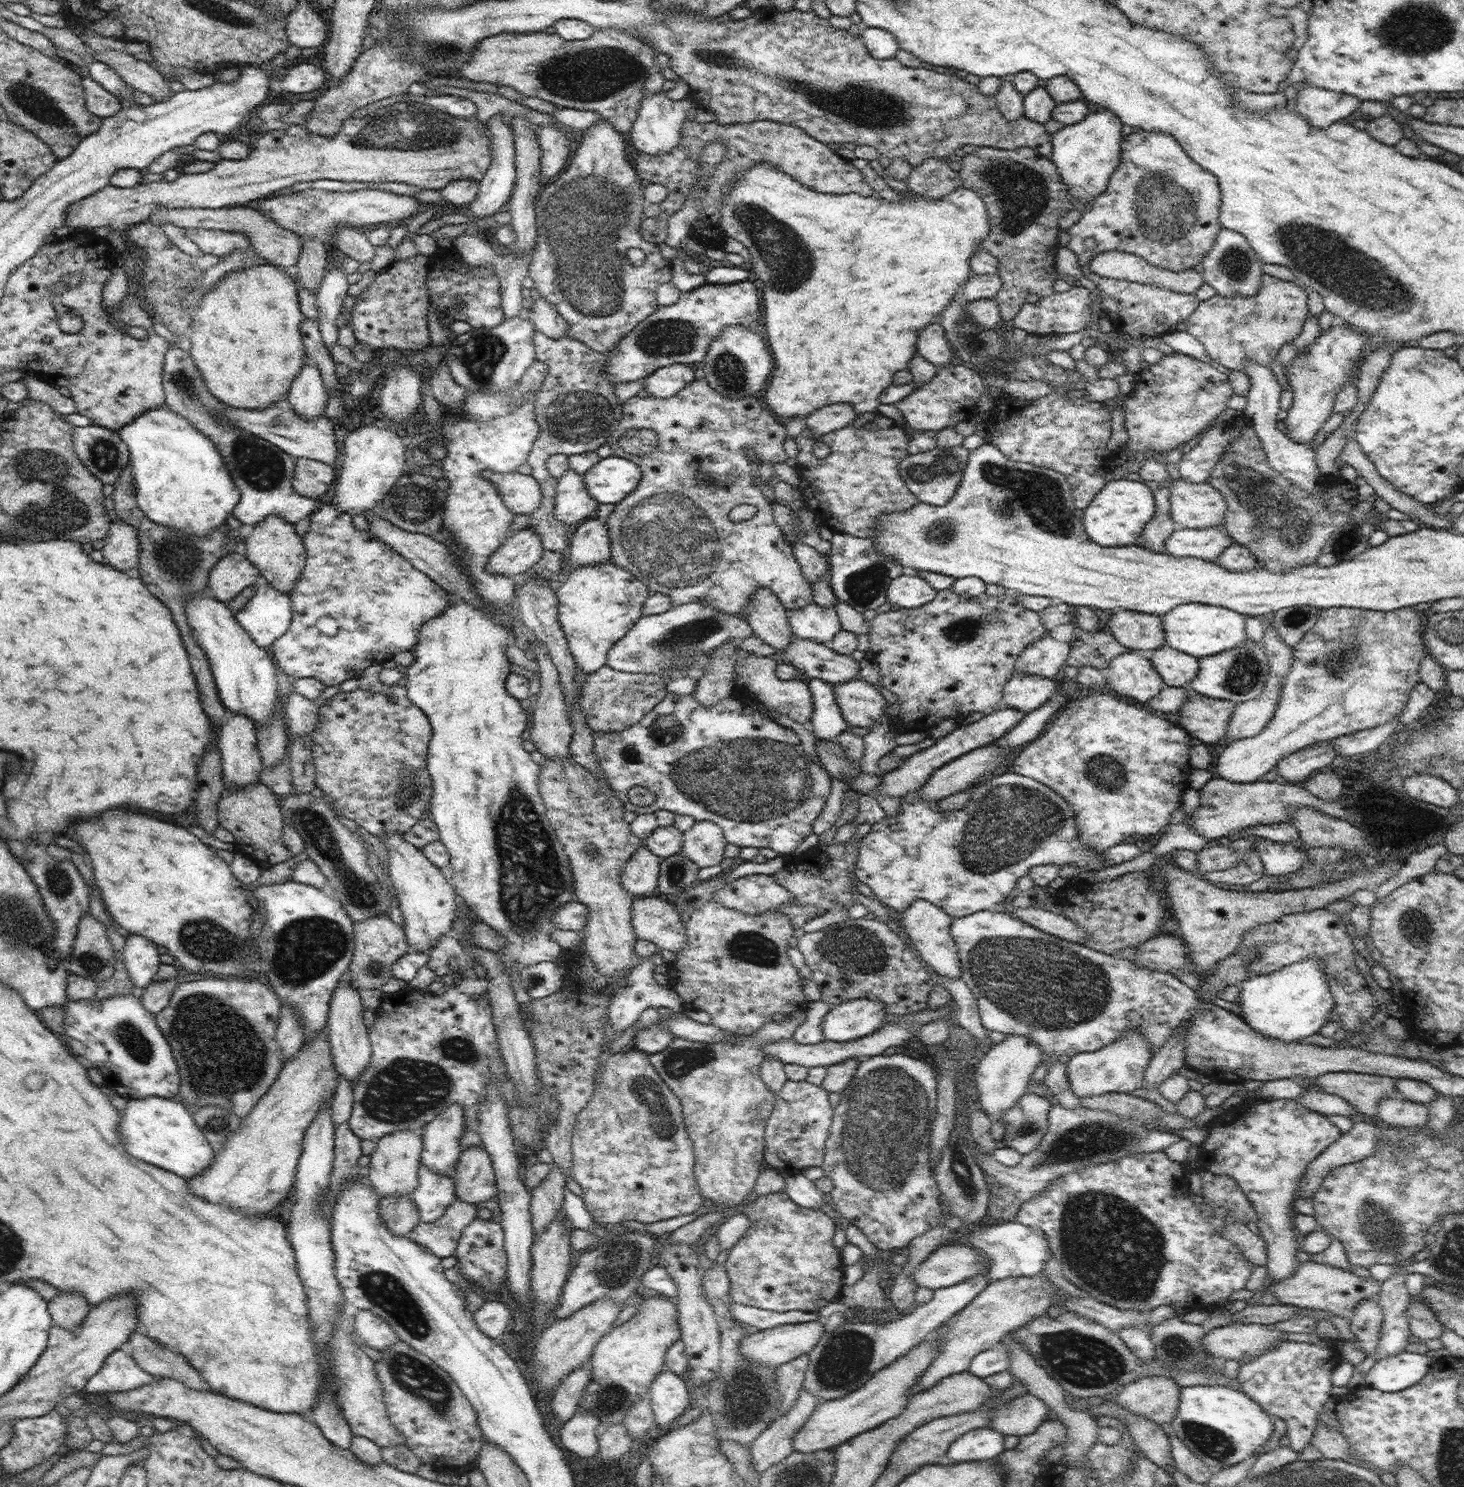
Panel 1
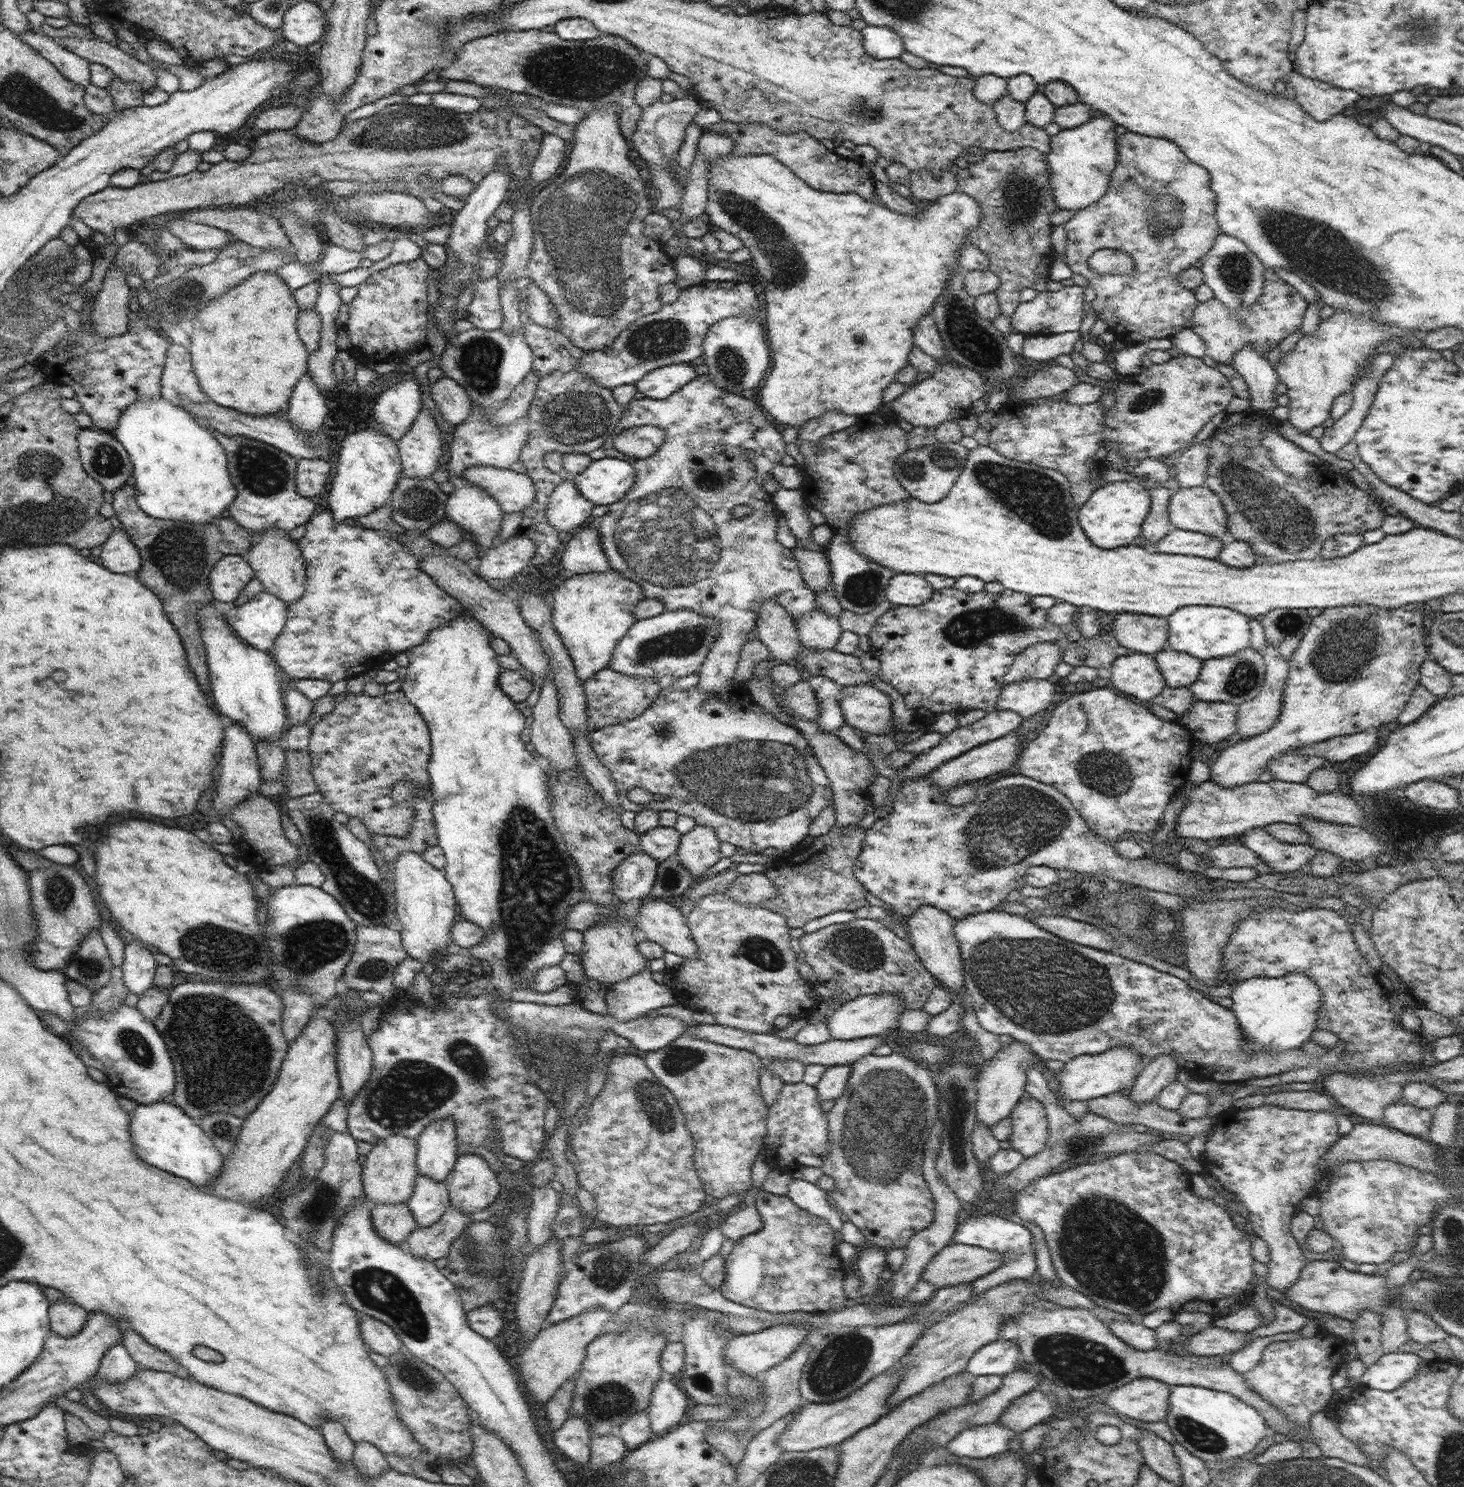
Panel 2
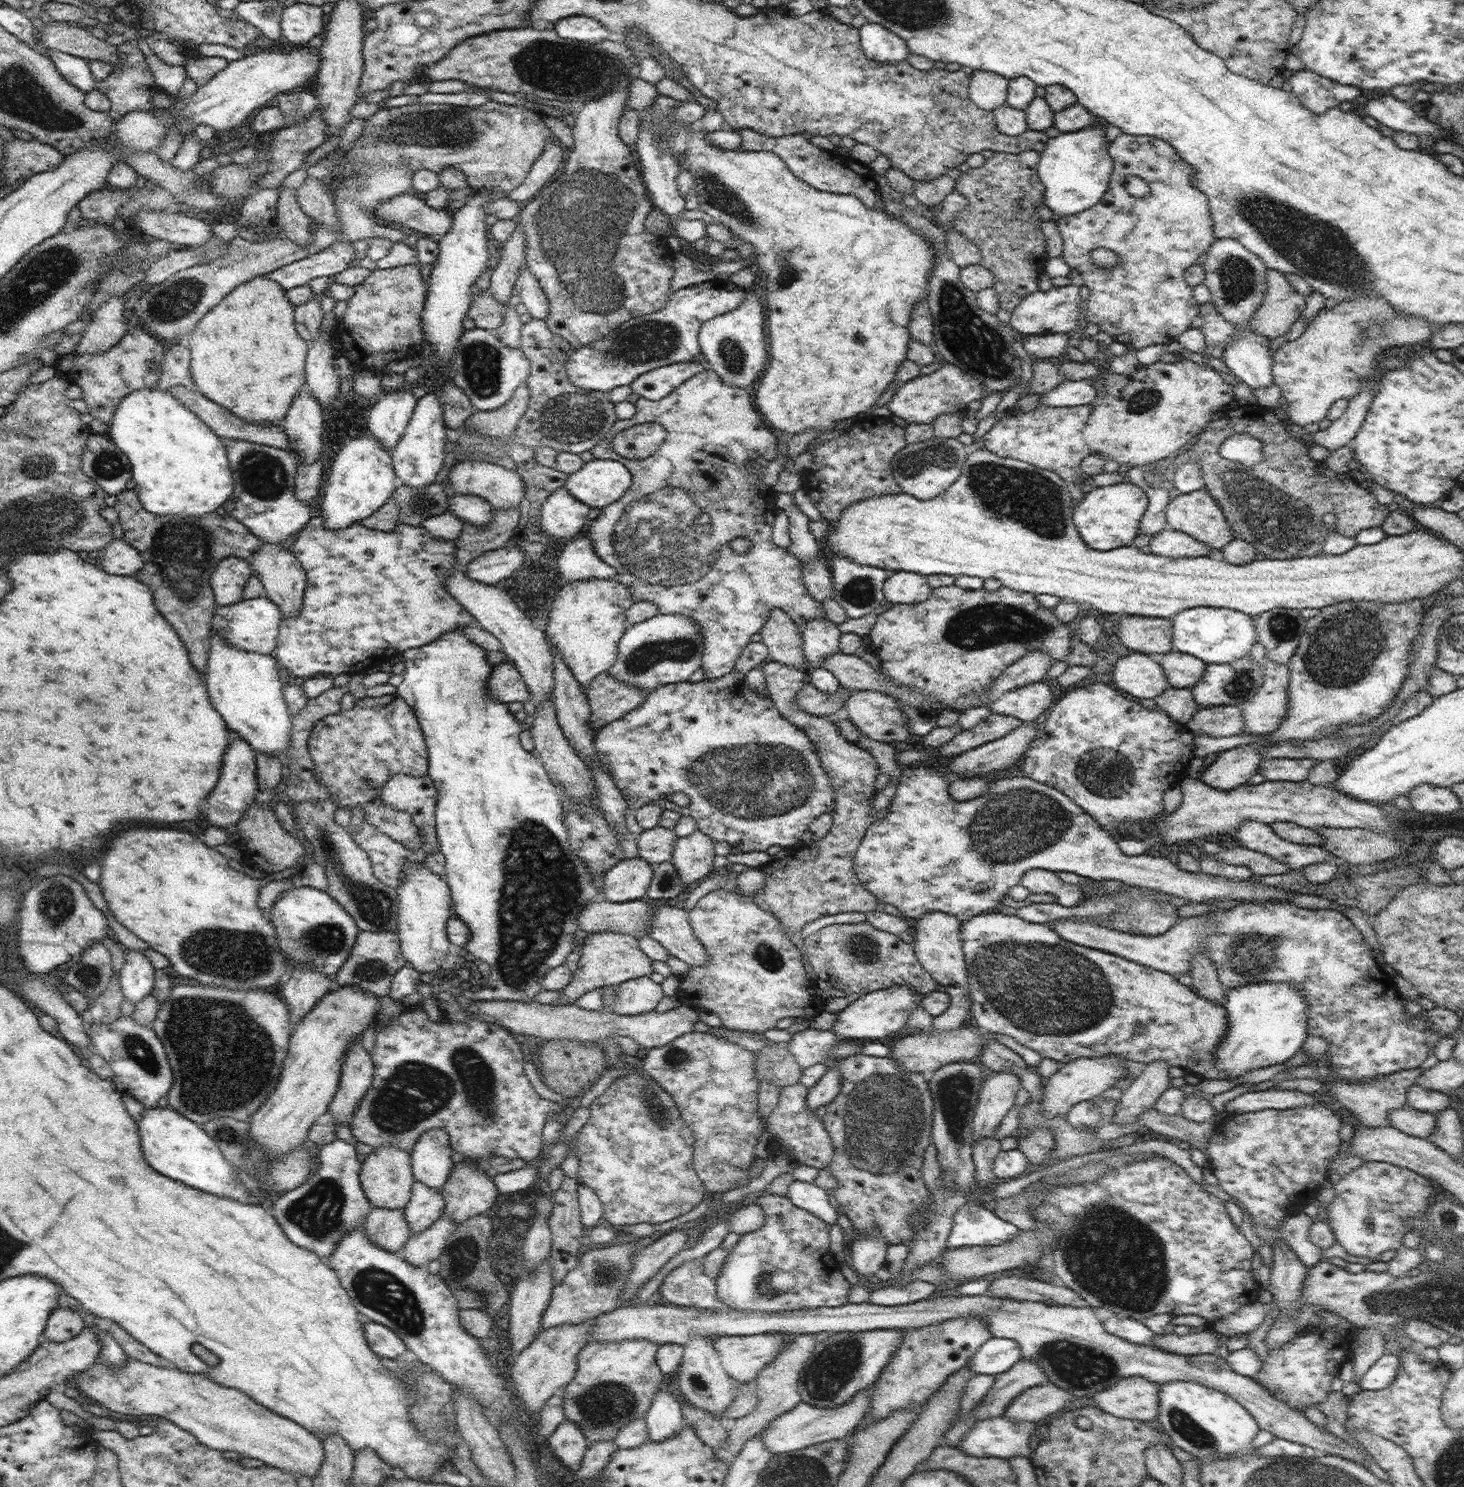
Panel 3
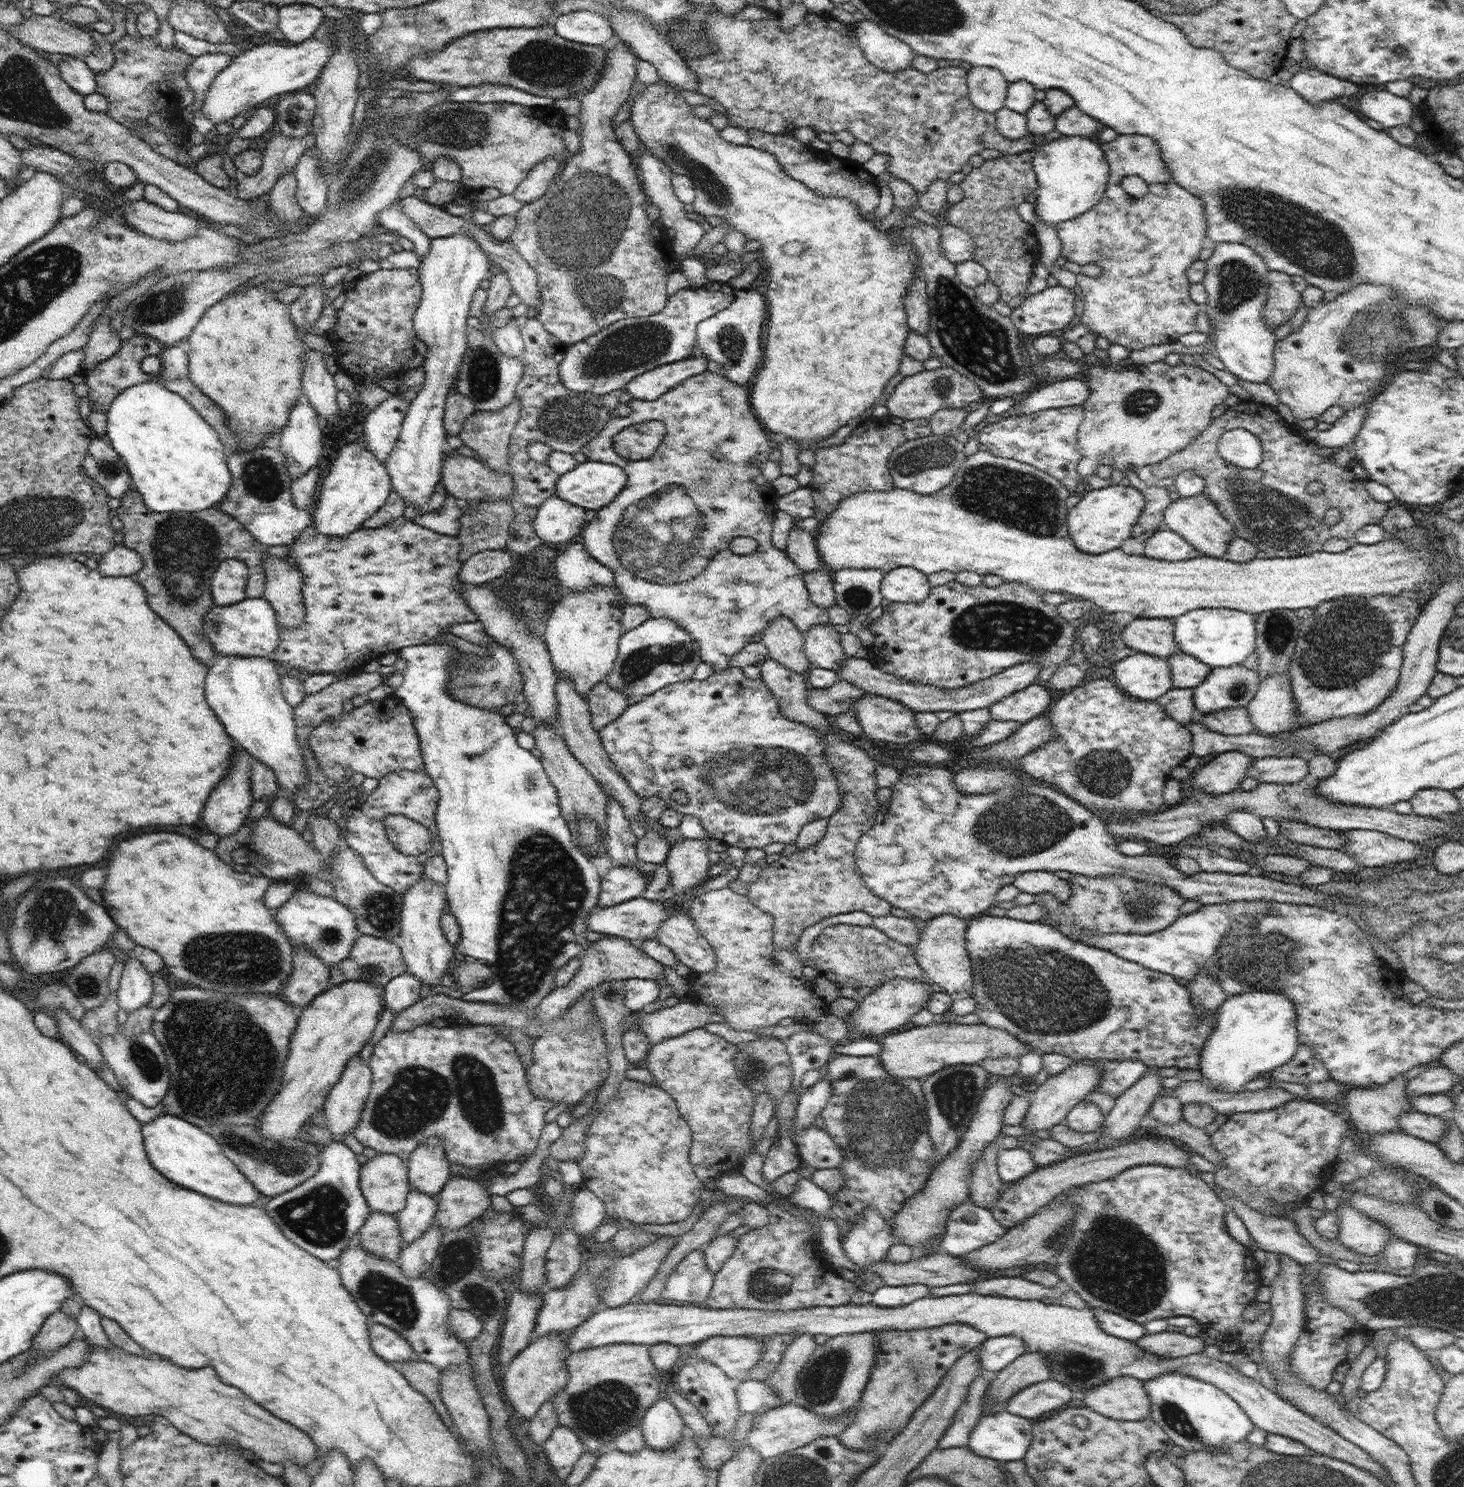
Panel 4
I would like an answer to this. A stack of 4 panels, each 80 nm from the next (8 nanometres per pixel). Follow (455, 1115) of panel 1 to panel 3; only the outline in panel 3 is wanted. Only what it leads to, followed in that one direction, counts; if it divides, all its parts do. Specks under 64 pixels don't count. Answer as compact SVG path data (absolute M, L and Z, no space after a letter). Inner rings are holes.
M446 1129L427 1130L410 1152L414 1180L442 1190L454 1167L452 1151Z

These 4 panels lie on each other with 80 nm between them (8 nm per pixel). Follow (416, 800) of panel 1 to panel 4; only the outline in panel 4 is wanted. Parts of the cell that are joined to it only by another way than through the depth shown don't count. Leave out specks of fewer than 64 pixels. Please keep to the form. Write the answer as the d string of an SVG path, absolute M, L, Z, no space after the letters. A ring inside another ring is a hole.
M388 696L376 702L368 700L362 706L354 707L351 712L342 713L337 719L321 722L310 733L309 748L322 774L337 785L344 778L350 780L345 798L363 798L361 787L354 786L354 772L380 779L398 770L425 770L420 739L411 712L397 696ZM387 814L382 818L382 824L389 841L402 856L416 857L432 846L429 830L407 816Z

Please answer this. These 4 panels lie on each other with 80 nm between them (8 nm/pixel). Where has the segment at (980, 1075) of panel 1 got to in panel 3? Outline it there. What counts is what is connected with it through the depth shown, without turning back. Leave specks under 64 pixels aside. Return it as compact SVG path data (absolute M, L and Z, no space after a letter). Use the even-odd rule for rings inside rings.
M1010 1071L993 1072L985 1076L973 1116L973 1144L978 1139L996 1135L1002 1119L1015 1104L1021 1087L1019 1075Z

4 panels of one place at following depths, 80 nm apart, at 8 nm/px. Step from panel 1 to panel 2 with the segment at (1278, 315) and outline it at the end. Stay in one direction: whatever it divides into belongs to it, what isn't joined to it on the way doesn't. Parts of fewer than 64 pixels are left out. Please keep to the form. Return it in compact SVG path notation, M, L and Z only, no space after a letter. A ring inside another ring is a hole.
M1273 268L1264 269L1264 288L1260 298L1250 306L1235 311L1225 307L1216 297L1201 302L1193 312L1191 329L1204 339L1206 359L1212 363L1233 364L1233 356L1245 346L1251 344L1262 356L1268 356L1286 336L1301 328L1306 312L1306 299L1297 287L1282 280Z

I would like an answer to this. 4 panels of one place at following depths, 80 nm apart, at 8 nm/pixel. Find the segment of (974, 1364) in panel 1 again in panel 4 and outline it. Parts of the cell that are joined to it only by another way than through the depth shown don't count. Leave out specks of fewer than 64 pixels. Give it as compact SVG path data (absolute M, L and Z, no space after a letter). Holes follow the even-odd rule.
M1011 1334L987 1338L980 1347L981 1368L995 1373L1027 1352L1024 1341Z

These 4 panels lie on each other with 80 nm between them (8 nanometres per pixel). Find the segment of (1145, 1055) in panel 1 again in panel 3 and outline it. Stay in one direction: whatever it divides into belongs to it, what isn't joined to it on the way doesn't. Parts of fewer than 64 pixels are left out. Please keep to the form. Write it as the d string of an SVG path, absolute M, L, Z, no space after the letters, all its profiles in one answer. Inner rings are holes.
M1108 1055L1100 1058L1080 1057L1076 1060L1063 1063L1063 1065L1048 1078L1048 1084L1044 1085L1044 1098L1041 1098L1041 1109L1046 1120L1052 1117L1064 1116L1076 1103L1091 1100L1106 1092L1108 1088L1114 1088L1117 1080L1127 1075L1126 1060L1116 1055Z

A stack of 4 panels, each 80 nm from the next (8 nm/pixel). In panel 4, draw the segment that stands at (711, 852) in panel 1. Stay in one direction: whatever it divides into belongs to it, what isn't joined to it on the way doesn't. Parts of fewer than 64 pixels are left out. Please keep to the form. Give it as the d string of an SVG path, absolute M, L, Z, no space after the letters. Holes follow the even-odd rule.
M682 838L670 847L668 858L663 862L663 865L666 866L670 873L670 880L676 894L684 893L684 891L700 884L702 880L708 878L708 870L710 870L711 866L708 851L709 843L707 838Z

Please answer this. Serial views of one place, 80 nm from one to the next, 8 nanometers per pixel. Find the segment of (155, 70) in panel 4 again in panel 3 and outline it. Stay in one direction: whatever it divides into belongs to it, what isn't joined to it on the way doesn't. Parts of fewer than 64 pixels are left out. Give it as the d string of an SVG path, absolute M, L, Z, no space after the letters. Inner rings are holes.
M127 39L122 45L119 45L117 55L119 64L113 67L112 73L106 79L95 82L95 88L101 90L111 100L108 115L114 122L123 119L125 114L137 110L152 110L154 108L153 98L162 91L162 88L158 87L154 81L147 58L134 41Z

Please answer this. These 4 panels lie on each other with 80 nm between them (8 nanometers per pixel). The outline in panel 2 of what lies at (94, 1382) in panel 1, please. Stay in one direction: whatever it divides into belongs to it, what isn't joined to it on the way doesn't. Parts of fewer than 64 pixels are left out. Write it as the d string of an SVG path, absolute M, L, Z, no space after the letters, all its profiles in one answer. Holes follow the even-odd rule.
M119 1343L105 1352L97 1374L98 1379L106 1383L124 1384L126 1380L134 1379L139 1369L139 1364L130 1356L125 1346Z

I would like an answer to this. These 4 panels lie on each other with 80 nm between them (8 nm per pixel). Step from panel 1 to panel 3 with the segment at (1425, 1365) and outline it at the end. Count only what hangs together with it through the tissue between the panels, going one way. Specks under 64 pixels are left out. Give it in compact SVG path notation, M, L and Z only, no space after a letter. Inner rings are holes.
M1386 1352L1362 1376L1359 1386L1363 1390L1369 1391L1388 1389L1394 1382L1394 1379L1396 1379L1396 1375L1398 1375L1401 1367L1399 1358L1401 1358L1400 1355Z

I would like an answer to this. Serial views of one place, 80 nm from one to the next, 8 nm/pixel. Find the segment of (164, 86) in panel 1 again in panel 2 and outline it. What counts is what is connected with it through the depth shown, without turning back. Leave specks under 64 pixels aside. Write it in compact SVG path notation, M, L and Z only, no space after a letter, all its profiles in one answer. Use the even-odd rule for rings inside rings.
M74 36L60 38L58 42L78 56L89 60L90 63L107 66L113 75L120 77L122 81L134 81L146 90L156 88L158 78L148 63L136 59L119 47L111 45L110 42L100 39L80 39Z

